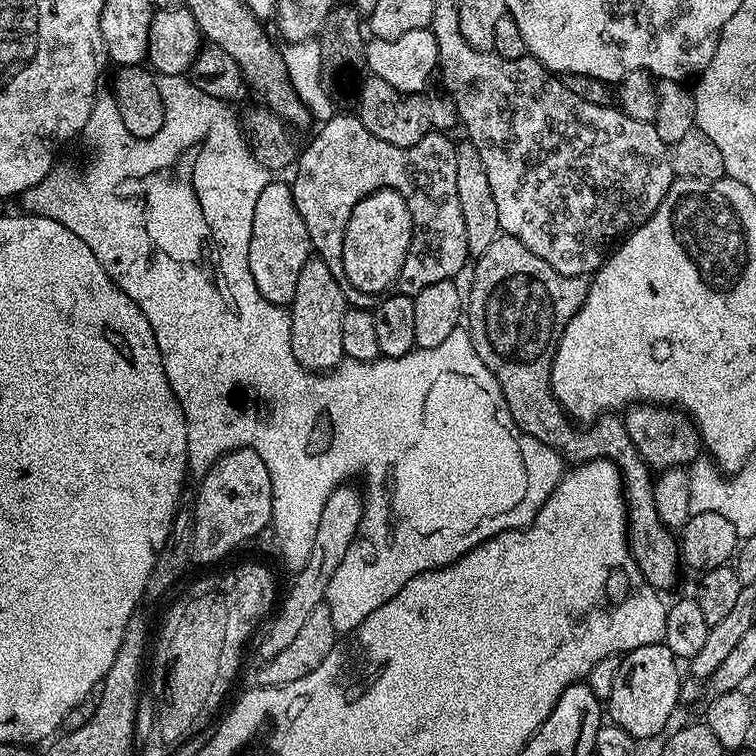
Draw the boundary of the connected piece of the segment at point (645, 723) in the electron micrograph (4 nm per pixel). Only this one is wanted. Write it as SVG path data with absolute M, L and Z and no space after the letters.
M663 642L638 646L638 650L627 653L621 659L618 674L614 678L614 690L610 690L610 698L606 701L607 715L608 712L612 715L609 716L611 723L617 724L640 742L658 735L675 714L676 704L681 703L682 675L679 666L677 657Z

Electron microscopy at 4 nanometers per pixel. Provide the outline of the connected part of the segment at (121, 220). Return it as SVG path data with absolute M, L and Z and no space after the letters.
M187 75L160 76L160 97L164 107L162 130L145 140L139 140L126 126L120 117L120 107L116 105L115 95L97 95L92 102L92 113L86 122L83 135L88 136L88 144L96 148L96 157L88 164L85 172L75 172L72 168L57 167L38 186L26 190L22 194L23 211L33 216L54 218L66 226L66 230L74 230L90 250L94 250L94 258L102 262L106 274L122 289L131 300L146 314L146 322L154 330L154 338L158 342L158 350L162 354L162 362L166 370L166 378L171 382L176 400L182 406L182 414L186 418L186 438L188 439L188 471L203 474L217 464L227 452L239 448L249 448L266 462L266 470L270 470L272 483L272 522L271 531L276 531L276 540L280 543L280 556L292 574L306 566L306 558L310 558L310 550L314 546L314 534L318 534L318 518L322 518L322 506L326 506L326 498L334 489L345 483L348 476L356 476L361 472L368 479L366 496L370 508L376 513L369 515L366 525L361 527L358 537L353 541L354 547L362 554L372 554L372 564L376 564L376 572L386 574L390 582L402 590L410 578L435 568L447 568L459 556L464 556L471 548L485 544L491 536L509 532L515 528L526 528L532 519L542 510L546 498L558 486L566 471L566 461L561 453L555 452L550 446L538 442L536 436L529 432L521 432L514 422L510 410L506 406L506 398L486 362L478 358L472 345L472 338L463 327L452 331L446 342L441 342L433 348L413 348L405 356L395 358L377 358L374 360L349 360L336 365L331 370L309 370L300 363L300 359L292 349L292 318L287 307L271 304L262 296L254 274L250 272L248 247L254 222L254 205L258 202L258 194L270 182L270 173L254 158L249 141L242 131L242 124L236 121L232 113L231 103L206 94Z

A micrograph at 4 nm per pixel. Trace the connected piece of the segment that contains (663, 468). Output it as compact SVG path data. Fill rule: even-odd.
M641 402L631 405L622 419L630 434L630 442L634 442L634 450L638 450L648 467L657 473L666 472L669 468L691 466L701 455L702 441L696 423L691 416L675 407Z

